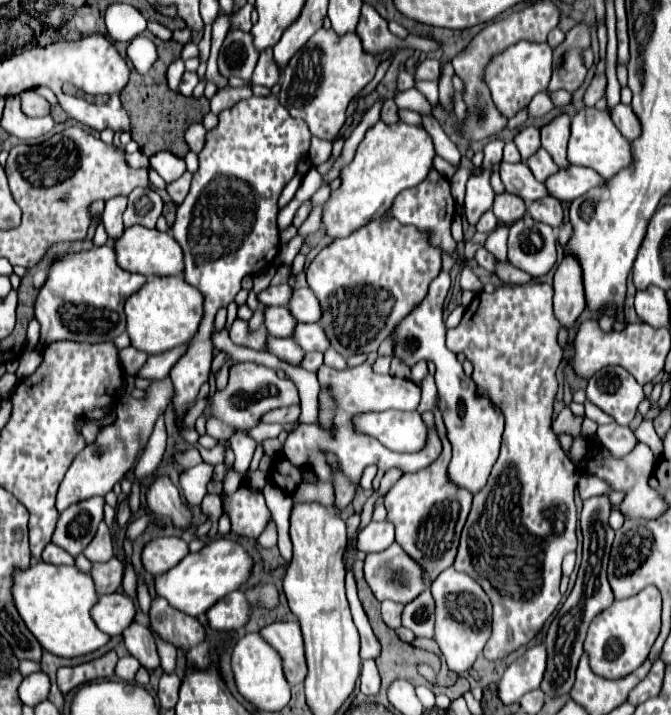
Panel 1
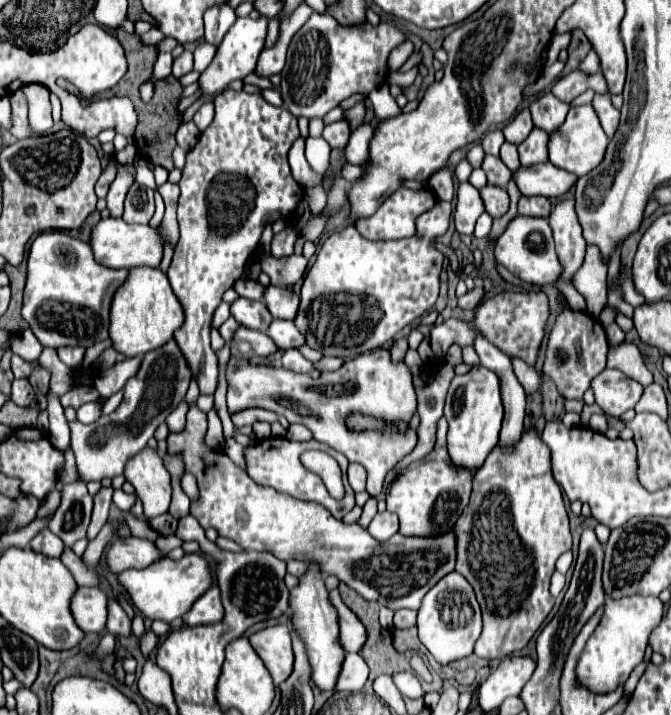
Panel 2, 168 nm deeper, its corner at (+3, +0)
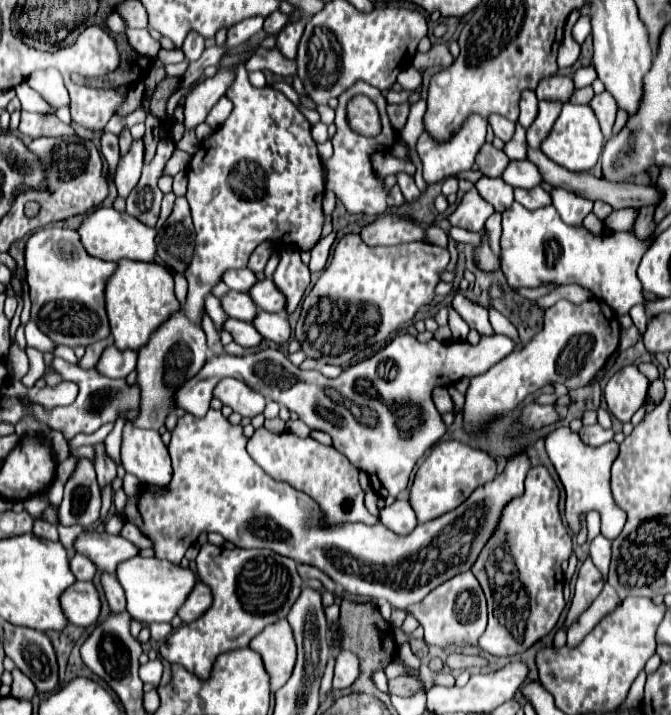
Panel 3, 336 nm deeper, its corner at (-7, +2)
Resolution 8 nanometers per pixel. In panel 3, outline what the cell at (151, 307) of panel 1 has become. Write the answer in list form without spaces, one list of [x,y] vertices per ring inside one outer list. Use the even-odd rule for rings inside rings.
[[[119,260],[117,270],[105,282],[105,308],[115,346],[139,350],[147,336],[163,324],[171,312],[179,310],[179,302],[173,294],[173,276],[155,262]]]

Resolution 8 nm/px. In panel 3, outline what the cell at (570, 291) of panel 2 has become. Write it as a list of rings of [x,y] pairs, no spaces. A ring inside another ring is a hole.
[[[499,212],[489,216],[489,220],[485,222],[485,230],[491,232],[491,248],[500,259],[501,214]]]

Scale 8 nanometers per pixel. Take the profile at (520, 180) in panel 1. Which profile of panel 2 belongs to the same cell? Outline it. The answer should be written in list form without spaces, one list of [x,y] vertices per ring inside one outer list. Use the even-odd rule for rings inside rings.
[[[485,156],[485,160],[483,160],[483,166],[481,166],[481,168],[487,172],[489,184],[499,186],[499,188],[507,188],[507,182],[511,180],[511,170],[503,164],[503,160],[501,160],[501,158]]]

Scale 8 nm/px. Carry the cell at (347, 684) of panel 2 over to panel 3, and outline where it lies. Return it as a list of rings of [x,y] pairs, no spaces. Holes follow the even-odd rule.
[[[341,652],[335,660],[335,676],[333,676],[333,690],[347,688],[359,676],[359,660],[351,652]]]

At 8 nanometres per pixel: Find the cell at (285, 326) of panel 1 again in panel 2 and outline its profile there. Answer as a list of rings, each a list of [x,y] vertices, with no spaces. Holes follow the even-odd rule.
[[[239,298],[231,304],[231,314],[235,316],[235,320],[251,330],[259,330],[259,332],[267,332],[269,324],[273,322],[273,316],[269,314],[269,310],[265,308],[265,302],[253,302],[247,298]]]

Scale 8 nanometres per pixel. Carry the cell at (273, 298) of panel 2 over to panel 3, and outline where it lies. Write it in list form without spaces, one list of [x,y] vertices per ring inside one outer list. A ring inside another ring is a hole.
[[[273,280],[255,282],[247,294],[255,302],[255,306],[259,306],[261,310],[283,314],[283,296],[279,296],[279,292],[275,292]]]

